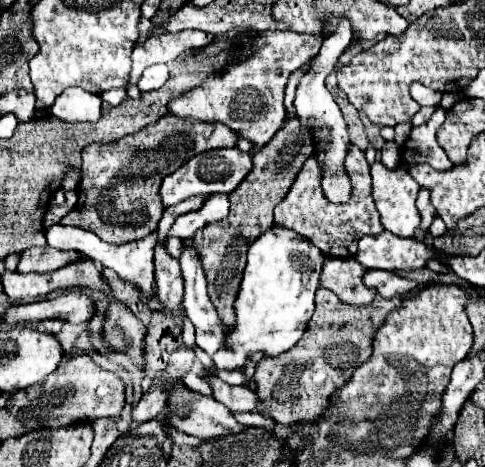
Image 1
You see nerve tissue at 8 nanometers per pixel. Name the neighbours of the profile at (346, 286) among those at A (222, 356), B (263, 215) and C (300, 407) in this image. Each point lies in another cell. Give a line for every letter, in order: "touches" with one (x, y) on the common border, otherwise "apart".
A: touches (320, 271)
B: apart
C: touches (342, 300)

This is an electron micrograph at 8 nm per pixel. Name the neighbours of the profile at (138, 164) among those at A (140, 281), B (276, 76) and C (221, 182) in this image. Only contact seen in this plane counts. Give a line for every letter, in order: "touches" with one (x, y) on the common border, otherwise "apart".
A: touches (104, 240)
B: touches (207, 122)
C: touches (183, 164)

